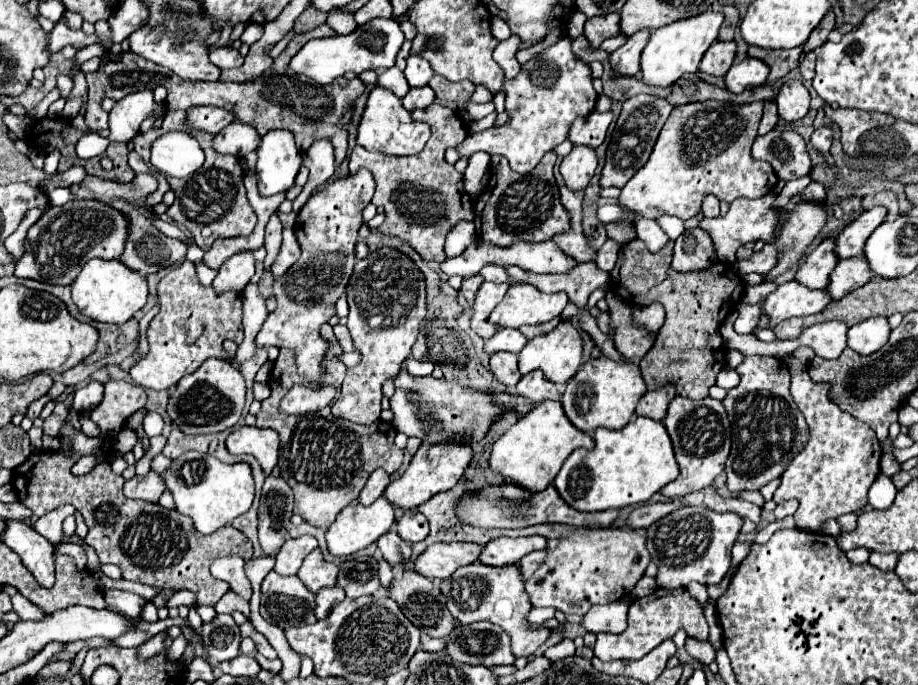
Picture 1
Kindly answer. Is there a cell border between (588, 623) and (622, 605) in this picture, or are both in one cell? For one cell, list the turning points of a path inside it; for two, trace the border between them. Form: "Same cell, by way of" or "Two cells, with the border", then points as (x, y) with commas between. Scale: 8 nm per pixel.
Same cell, by way of (605, 614)

